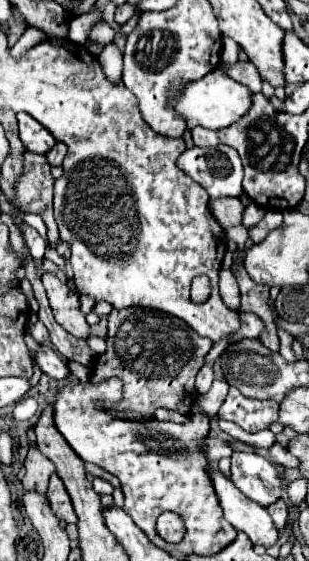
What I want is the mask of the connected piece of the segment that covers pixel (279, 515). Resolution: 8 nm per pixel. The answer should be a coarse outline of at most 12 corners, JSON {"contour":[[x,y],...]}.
{"contour":[[284,500],[268,508],[278,528],[286,526],[288,506]]}

